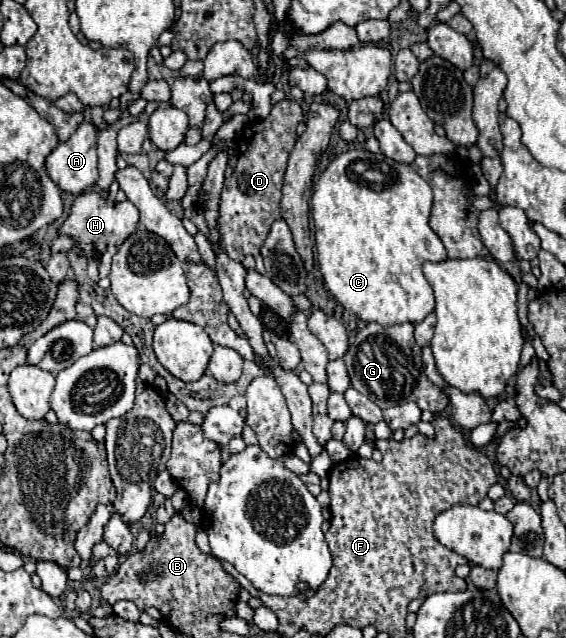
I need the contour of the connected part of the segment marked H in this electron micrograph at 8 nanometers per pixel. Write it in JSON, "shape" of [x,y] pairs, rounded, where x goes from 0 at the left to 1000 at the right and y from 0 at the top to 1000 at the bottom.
{"shape":[[[150,299],[133,312],[129,331],[125,331],[122,343],[111,350],[108,365],[122,368],[122,371],[133,371],[147,400],[161,403],[164,390],[182,397],[189,384],[217,381],[239,362],[242,346],[246,346],[246,328],[231,315],[217,315],[217,318],[200,321],[175,299]]]}

